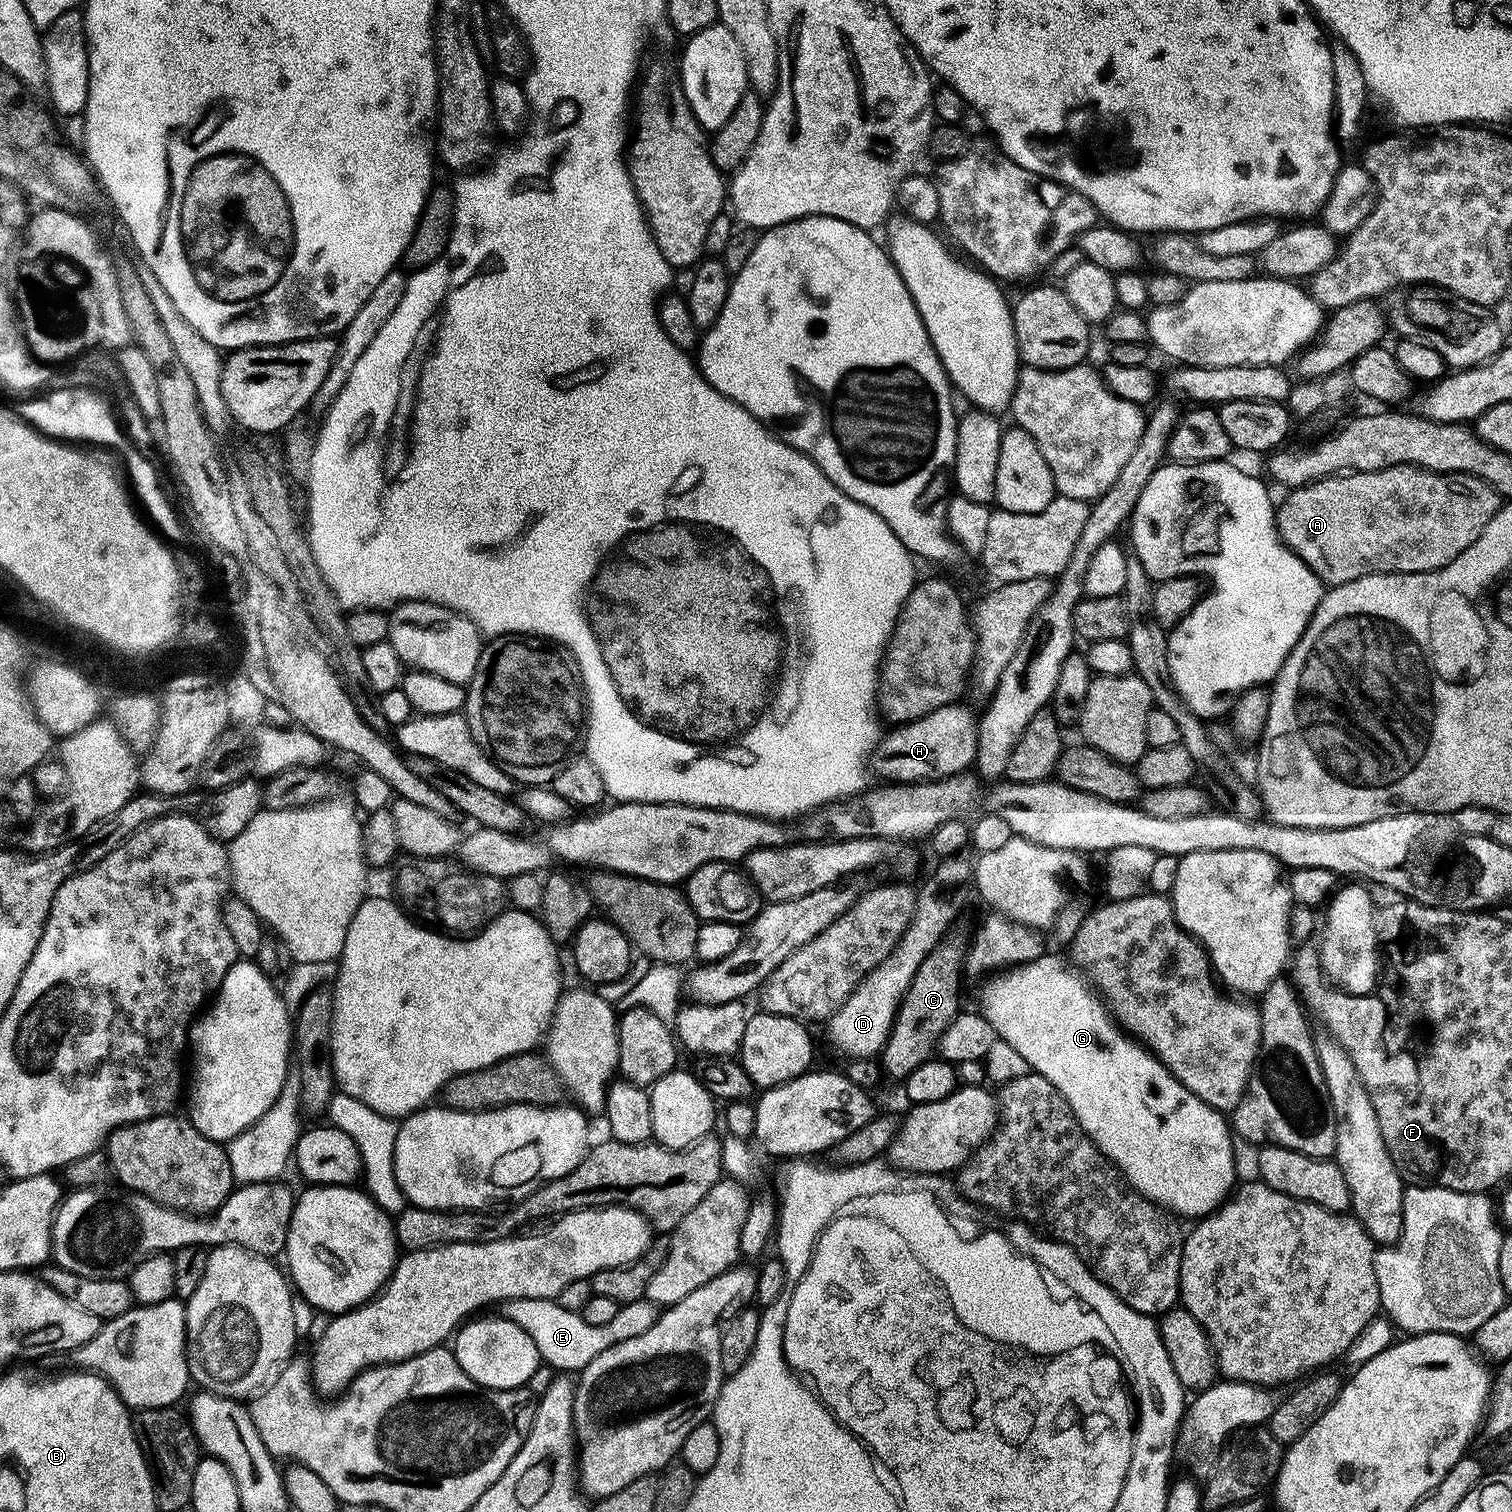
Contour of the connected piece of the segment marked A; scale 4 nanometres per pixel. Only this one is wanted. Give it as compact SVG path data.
M1413 464L1390 466L1386 470L1374 470L1373 472L1345 472L1335 476L1327 476L1316 480L1313 484L1304 484L1300 488L1293 488L1287 495L1288 497L1281 504L1279 501L1276 508L1276 529L1280 532L1280 539L1320 579L1321 585L1324 586L1345 584L1375 572L1401 572L1402 574L1436 572L1438 569L1446 567L1450 562L1454 562L1454 558L1458 558L1458 554L1462 554L1470 546L1474 546L1474 542L1478 542L1478 538L1484 533L1488 523L1494 519L1502 507L1500 493L1493 490L1486 482L1482 482L1482 478L1457 472L1431 472Z

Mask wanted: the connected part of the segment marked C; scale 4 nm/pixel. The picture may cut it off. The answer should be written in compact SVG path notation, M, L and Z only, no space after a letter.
M952 939L941 940L940 945L924 959L900 1004L900 1011L892 1024L892 1033L888 1035L882 1053L883 1071L889 1077L907 1078L914 1070L918 1070L918 1066L922 1066L922 1062L933 1059L940 1047L940 1039L962 1011L960 971L963 973L966 968L968 944Z

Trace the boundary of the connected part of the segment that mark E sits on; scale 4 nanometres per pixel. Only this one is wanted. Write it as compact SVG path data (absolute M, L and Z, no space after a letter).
M542 1298L506 1300L499 1305L498 1312L517 1324L521 1330L526 1330L526 1334L530 1334L534 1346L538 1346L541 1361L547 1367L560 1374L576 1374L581 1368L594 1362L594 1358L602 1354L602 1350L610 1350L610 1346L626 1342L626 1338L638 1338L645 1330L650 1330L650 1326L654 1326L656 1321L658 1308L645 1299L630 1302L621 1306L618 1314L614 1314L614 1318L603 1326L590 1326L590 1322L582 1319L579 1312L562 1310L556 1300Z

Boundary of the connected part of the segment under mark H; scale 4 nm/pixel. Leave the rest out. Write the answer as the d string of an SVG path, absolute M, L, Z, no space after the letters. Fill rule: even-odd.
M964 702L947 704L930 714L926 714L922 718L918 718L914 722L901 724L888 731L881 735L880 742L872 752L872 759L870 761L871 771L875 775L877 772L884 779L881 781L914 784L925 780L945 780L951 776L967 773L976 763L980 726L977 713L972 713L964 705Z

